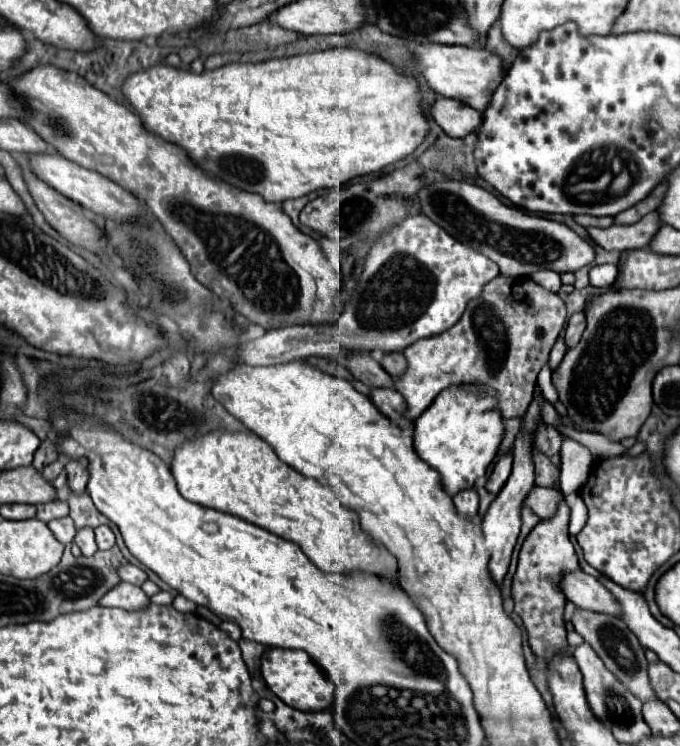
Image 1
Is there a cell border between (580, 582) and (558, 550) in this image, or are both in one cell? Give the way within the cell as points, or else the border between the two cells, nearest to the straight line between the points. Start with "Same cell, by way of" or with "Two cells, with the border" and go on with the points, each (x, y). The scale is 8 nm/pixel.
Two cells, with the border (567, 599), (566, 594), (564, 593), (564, 590), (561, 586), (563, 578), (566, 576), (566, 573), (581, 570)

